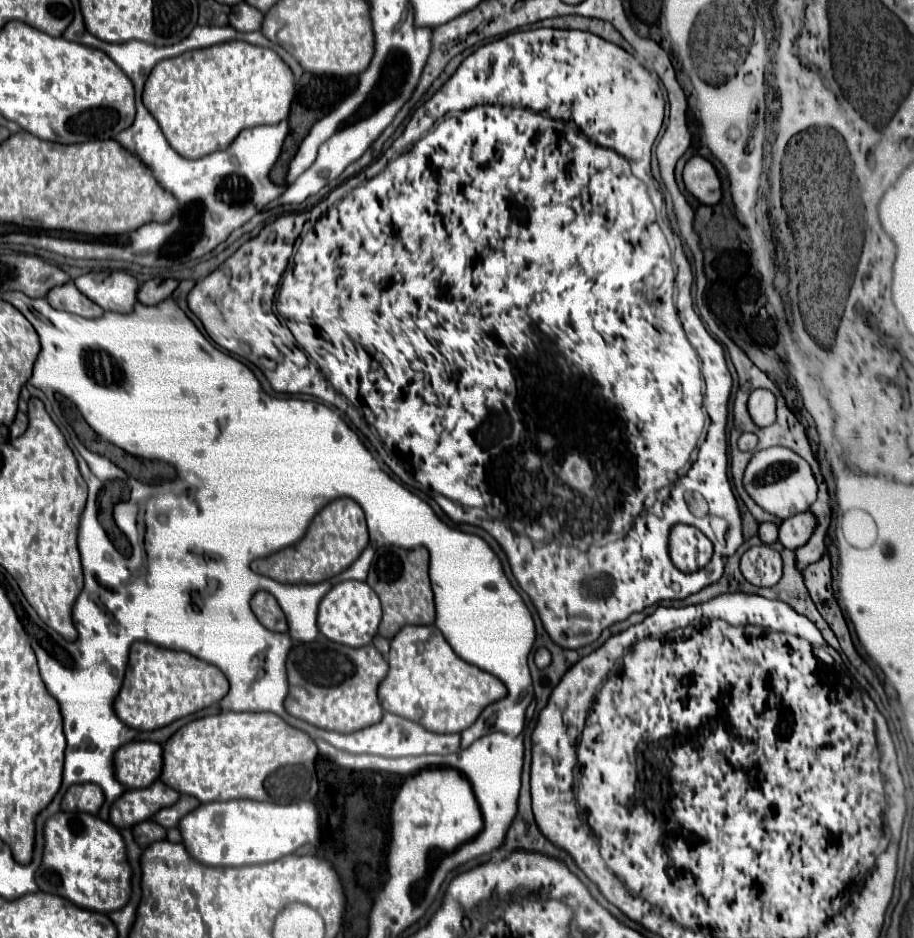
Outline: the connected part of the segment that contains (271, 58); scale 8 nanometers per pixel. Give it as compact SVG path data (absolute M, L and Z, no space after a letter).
M227 41L159 61L145 83L143 103L159 121L169 145L187 159L199 159L219 149L227 149L243 129L273 125L287 119L295 93L293 71L273 49L251 45L247 41Z

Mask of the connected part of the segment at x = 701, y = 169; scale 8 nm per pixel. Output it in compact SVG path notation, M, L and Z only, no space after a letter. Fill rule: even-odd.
M691 157L683 169L685 187L705 205L717 205L723 197L721 179L711 161L703 157Z

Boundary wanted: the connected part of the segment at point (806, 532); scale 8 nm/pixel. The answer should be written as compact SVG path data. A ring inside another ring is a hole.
M811 511L805 513L797 513L789 519L785 519L779 525L779 541L787 547L787 549L795 549L795 547L803 547L813 531L817 527L817 517Z

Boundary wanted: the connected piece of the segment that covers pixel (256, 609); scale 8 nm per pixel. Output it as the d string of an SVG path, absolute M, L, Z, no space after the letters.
M265 591L255 593L255 597L251 601L251 609L267 629L277 631L277 633L287 633L289 631L287 619L285 619L277 599L271 593L265 593Z

